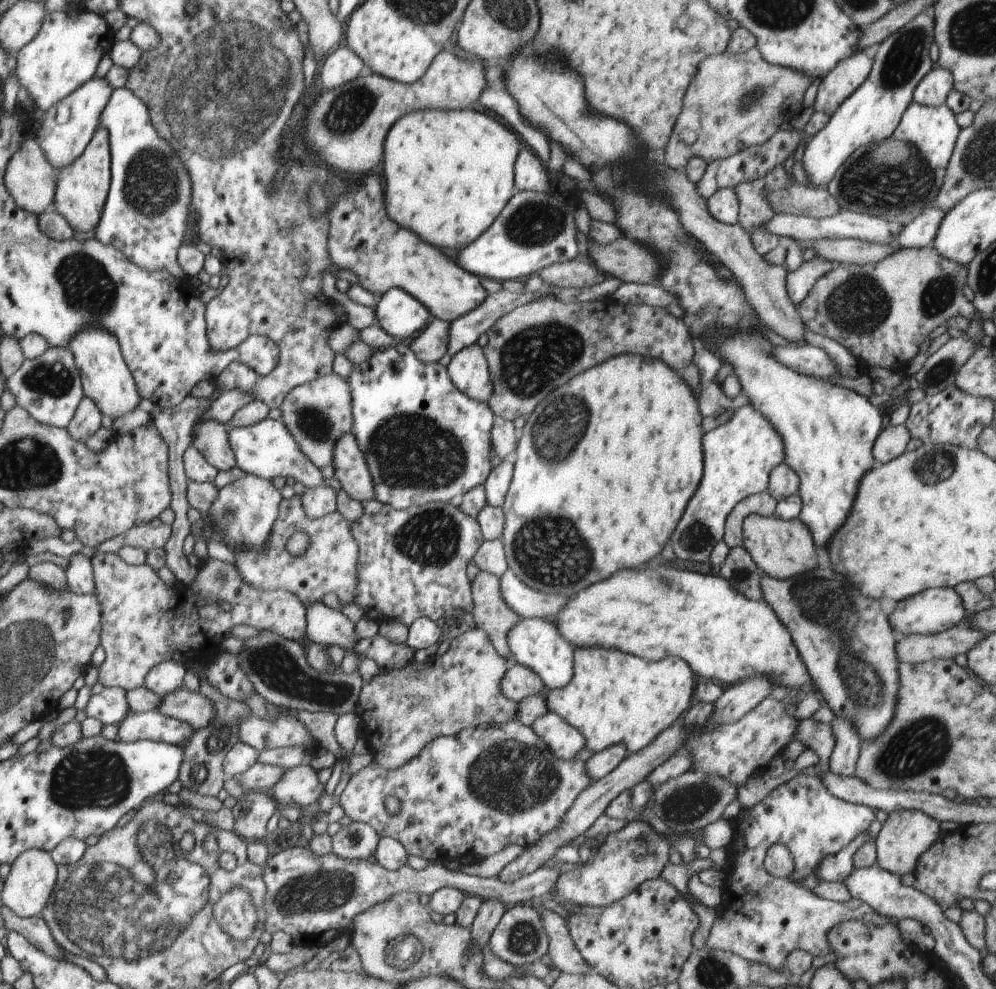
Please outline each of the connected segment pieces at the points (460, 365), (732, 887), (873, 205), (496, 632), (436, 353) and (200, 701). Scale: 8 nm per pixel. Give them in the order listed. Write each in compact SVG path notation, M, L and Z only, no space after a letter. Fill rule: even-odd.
M478 343L451 356L447 371L456 388L472 400L488 402L492 398L494 388L488 359Z
M816 769L800 771L797 776L776 787L752 808L743 808L738 816L729 820L734 831L731 841L734 841L735 854L728 858L730 867L725 872L724 884L721 886L722 902L718 906L716 920L706 938L706 947L733 952L748 962L758 962L780 972L786 970L788 954L795 950L809 952L813 957L826 956L832 950L828 942L828 932L842 922L860 920L864 924L884 926L891 921L863 900L851 898L848 902L831 901L820 898L812 890L799 883L815 872L814 869L826 856L838 854L857 836L866 833L875 819L875 813L870 807L832 796L828 788L822 784L820 773L821 771L816 771ZM774 844L784 844L790 850L790 856L794 860L794 870L786 879L772 879L766 868L767 852Z
M912 101L906 108L896 130L887 139L876 144L857 148L836 171L834 178L826 185L830 196L840 203L842 211L852 211L868 216L883 217L888 220L909 221L920 214L940 194L946 176L946 168L960 134L960 126L955 112L944 105L926 106Z
M479 570L470 586L475 626L486 632L492 646L506 658L509 665L514 664L508 648L508 630L520 617L506 604L500 590L500 577Z
M432 319L427 326L409 341L412 352L422 362L438 362L447 352L450 322Z
M185 686L164 696L156 711L164 716L188 722L194 731L210 726L212 718L216 716L216 708L210 698L202 693L190 692Z

